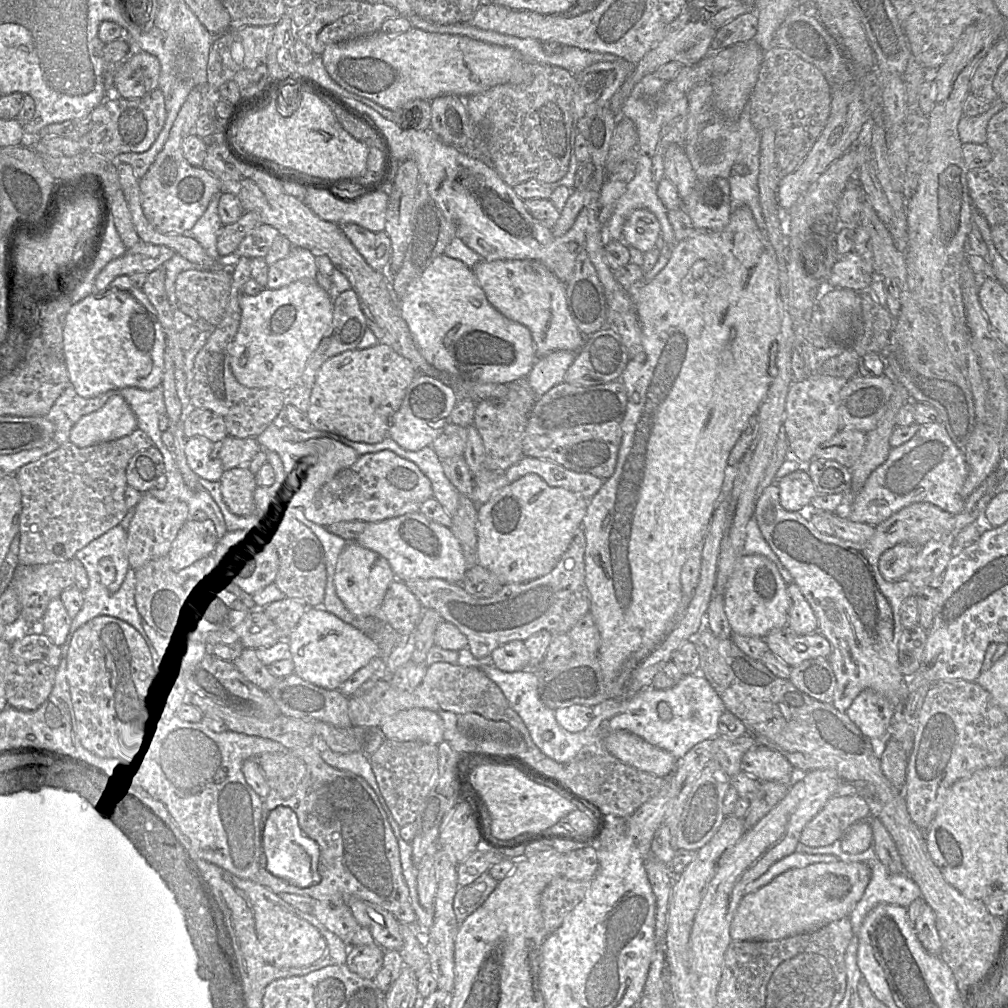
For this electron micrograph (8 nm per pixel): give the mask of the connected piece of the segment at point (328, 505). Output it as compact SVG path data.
M383 450L361 455L350 467L338 472L322 487L313 501L305 508L305 516L308 520L324 527L340 521L379 522L407 513L418 512L421 505L431 497L433 497L431 481L415 463L393 451Z

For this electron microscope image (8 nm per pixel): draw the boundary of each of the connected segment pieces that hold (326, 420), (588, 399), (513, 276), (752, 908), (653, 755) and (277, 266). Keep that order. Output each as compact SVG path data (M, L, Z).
M377 343L365 349L352 349L332 356L319 369L310 397L307 416L313 428L332 430L331 435L357 442L378 443L389 436L392 417L399 410L407 387L417 374L412 363L389 345Z
M564 381L538 397L523 434L523 454L606 480L615 471L626 406L627 392L620 381L594 386L576 386Z
M532 259L482 260L471 267L489 303L508 319L526 326L531 332L537 357L558 350L578 351L585 336L578 329L567 305L566 283L541 262Z
M862 862L815 863L804 868L794 868L775 877L758 890L745 894L734 914L730 926L733 941L771 941L811 933L825 925L849 917L863 896L871 878L869 866Z
M625 730L609 733L604 747L624 764L660 778L670 777L677 766L672 754Z
M291 245L289 254L271 264L266 287L278 289L301 279L315 279L318 273L316 257L302 247Z

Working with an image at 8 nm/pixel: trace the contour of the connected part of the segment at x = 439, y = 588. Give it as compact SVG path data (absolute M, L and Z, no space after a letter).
M580 527L566 551L548 574L525 583L503 585L489 598L476 598L467 593L461 584L450 583L439 578L408 579L405 584L418 598L424 610L435 610L444 621L453 623L458 628L467 637L472 655L480 659L490 655L494 649L509 641L525 641L543 629L551 634L568 633L573 625L589 612L590 598L585 584L585 548L586 538L583 527Z

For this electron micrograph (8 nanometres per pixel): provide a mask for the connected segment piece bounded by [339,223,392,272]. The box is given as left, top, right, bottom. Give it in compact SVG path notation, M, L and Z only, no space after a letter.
M351 223L339 226L341 226L347 238L373 269L388 272L392 256L392 242L385 230L372 232L362 226Z

